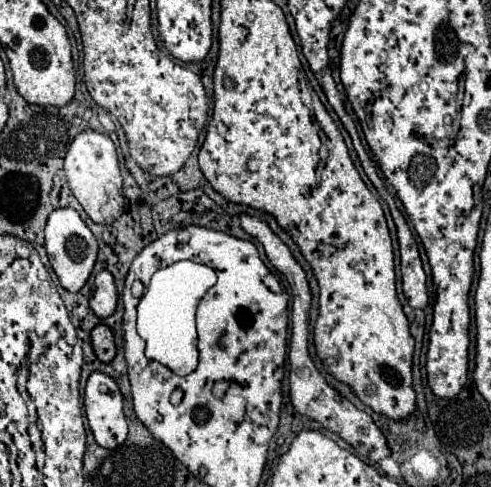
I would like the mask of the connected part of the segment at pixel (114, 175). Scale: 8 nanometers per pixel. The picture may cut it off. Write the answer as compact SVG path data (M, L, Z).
M82 131L80 135L76 135L64 159L64 173L74 197L80 201L80 205L94 223L112 225L122 215L124 211L122 175L118 167L116 147L108 135L96 131Z

